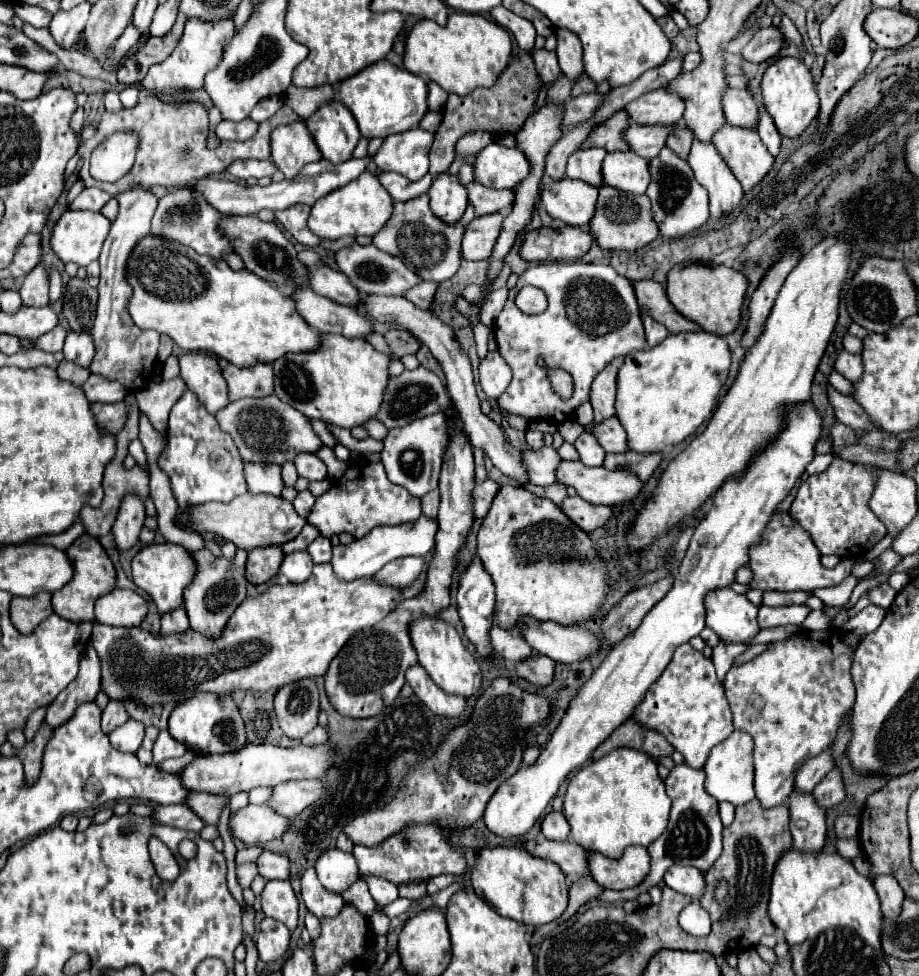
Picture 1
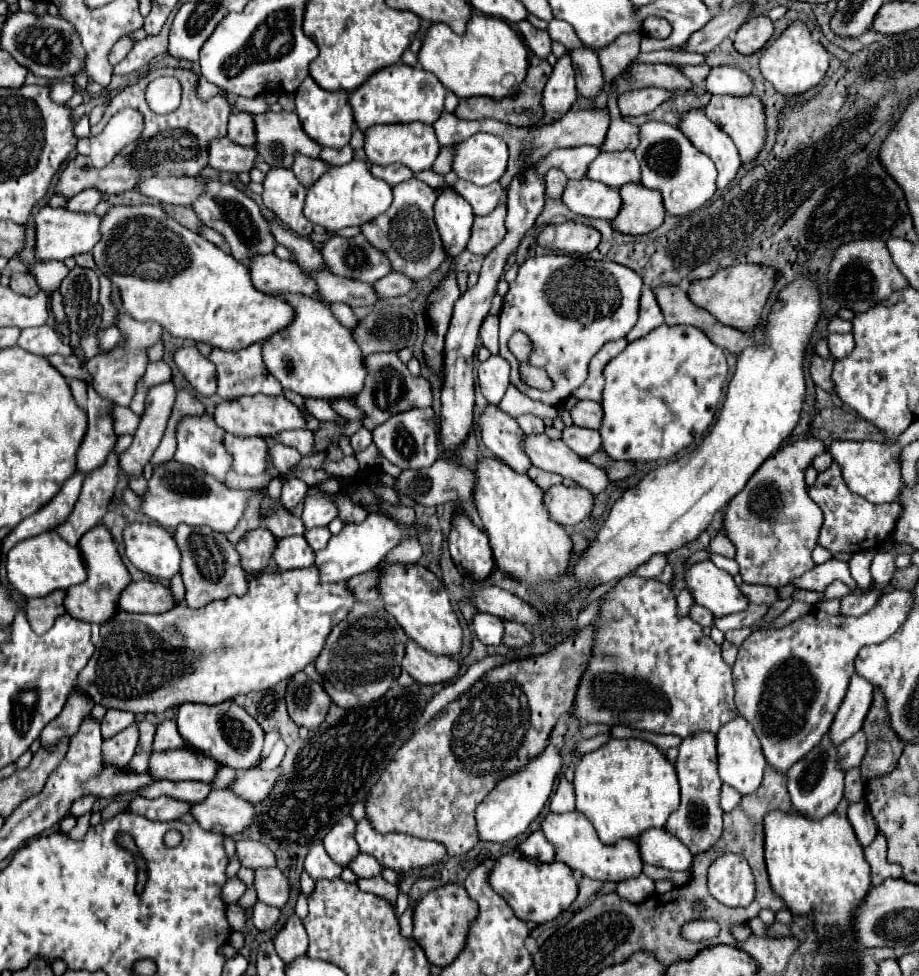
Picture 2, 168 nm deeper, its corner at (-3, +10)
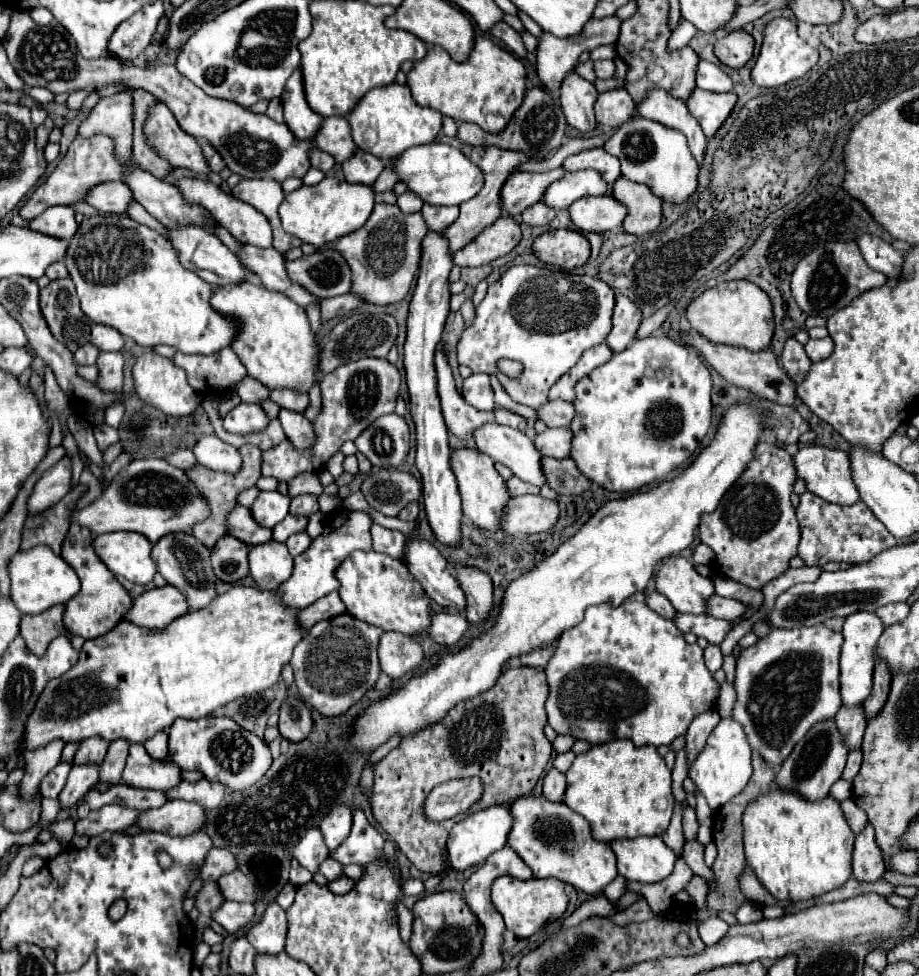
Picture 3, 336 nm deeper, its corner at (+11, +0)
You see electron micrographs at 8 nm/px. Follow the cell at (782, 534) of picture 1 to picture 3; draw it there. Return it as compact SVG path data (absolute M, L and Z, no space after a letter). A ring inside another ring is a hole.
M760 442L756 446L756 458L736 480L734 488L730 488L730 492L722 498L718 510L702 516L702 524L698 526L700 540L714 550L716 568L722 576L736 580L748 588L762 590L770 580L782 576L790 568L790 558L798 554L798 544L800 544L800 526L796 520L796 510L790 502L794 482L796 482L796 468L792 454L788 454L786 448L778 444Z

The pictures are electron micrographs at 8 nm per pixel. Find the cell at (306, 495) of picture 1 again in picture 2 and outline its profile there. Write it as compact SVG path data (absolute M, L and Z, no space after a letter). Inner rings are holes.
M290 478L282 484L282 494L280 494L280 504L286 510L292 510L304 496L306 496L308 486L300 478Z

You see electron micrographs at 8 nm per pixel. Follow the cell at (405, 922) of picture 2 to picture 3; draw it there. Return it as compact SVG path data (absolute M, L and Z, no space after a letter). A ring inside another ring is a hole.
M398 902L396 906L398 906L398 908L396 908L396 914L398 914L400 936L402 936L402 940L404 940L404 942L408 942L410 932L412 932L412 912L410 912L402 902Z

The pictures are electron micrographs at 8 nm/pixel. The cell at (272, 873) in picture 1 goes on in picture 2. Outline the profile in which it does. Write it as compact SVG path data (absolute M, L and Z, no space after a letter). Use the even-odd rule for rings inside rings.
M238 840L236 842L236 856L244 868L262 868L262 866L276 866L276 856L272 850L260 842L252 840Z

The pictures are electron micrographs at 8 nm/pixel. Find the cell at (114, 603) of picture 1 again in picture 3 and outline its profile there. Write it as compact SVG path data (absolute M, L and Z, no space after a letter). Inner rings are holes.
M166 584L164 588L152 588L142 592L132 600L130 610L124 614L124 620L144 626L150 630L166 628L170 620L188 612L186 596L178 592L174 586Z

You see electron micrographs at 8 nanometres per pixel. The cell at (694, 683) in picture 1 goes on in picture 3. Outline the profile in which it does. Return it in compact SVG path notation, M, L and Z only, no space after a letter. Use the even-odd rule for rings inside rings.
M644 592L628 596L620 606L608 602L590 606L580 624L562 632L558 648L544 670L550 684L550 696L546 700L548 724L558 734L572 734L590 744L626 738L636 746L668 746L686 732L696 716L712 712L720 694L714 674L704 664L702 648L688 644L674 622L658 616L646 604Z

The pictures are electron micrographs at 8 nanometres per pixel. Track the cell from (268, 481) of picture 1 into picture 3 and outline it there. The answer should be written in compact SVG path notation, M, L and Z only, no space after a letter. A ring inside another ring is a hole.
M202 436L194 446L194 454L202 466L216 472L236 474L242 466L240 452L234 446L222 442L218 436Z

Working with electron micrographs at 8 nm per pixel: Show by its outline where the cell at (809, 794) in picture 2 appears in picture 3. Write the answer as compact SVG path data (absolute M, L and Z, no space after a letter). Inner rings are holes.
M826 720L822 724L814 724L810 732L794 746L794 752L784 760L778 776L776 776L776 788L794 792L802 796L804 800L818 802L830 794L830 786L840 780L842 768L846 764L846 746L842 744L840 732L834 724L834 720Z

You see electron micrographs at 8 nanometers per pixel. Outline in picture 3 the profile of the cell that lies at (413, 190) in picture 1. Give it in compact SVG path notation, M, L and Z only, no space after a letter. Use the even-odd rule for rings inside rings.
M358 150L350 160L346 160L342 164L342 168L344 168L344 176L348 182L372 186L376 182L378 174L382 172L382 164L384 164L384 160L370 156L370 152Z

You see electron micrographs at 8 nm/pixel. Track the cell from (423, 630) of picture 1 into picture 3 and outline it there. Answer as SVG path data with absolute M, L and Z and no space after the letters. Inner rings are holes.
M352 552L336 570L340 580L340 598L346 604L346 612L358 620L378 626L384 632L400 632L416 638L430 628L432 610L430 598L424 588L410 576L402 560L382 556L378 552Z

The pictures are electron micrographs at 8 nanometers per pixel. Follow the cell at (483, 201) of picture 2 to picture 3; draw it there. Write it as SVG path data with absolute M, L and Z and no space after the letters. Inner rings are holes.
M424 204L422 206L422 214L426 218L426 224L430 230L446 230L460 214L458 206L432 206L432 204Z

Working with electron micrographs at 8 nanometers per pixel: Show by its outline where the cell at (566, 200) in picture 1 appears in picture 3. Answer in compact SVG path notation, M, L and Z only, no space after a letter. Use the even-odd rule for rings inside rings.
M610 194L578 198L566 210L572 224L582 232L608 232L620 228L626 216L626 208Z

